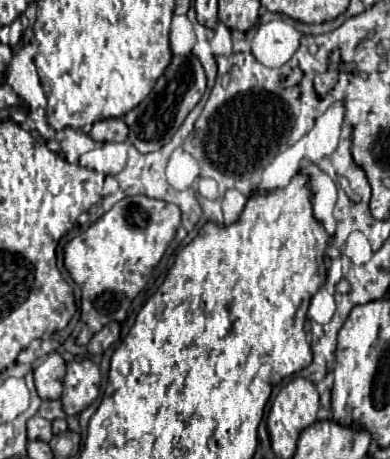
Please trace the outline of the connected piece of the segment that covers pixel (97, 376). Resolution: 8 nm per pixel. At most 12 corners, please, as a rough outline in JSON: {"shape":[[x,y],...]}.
{"shape":[[91,359],[67,363],[61,405],[79,415],[99,397]]}

